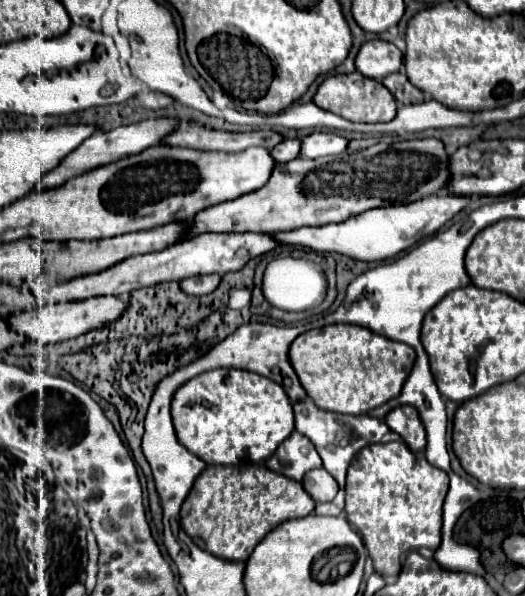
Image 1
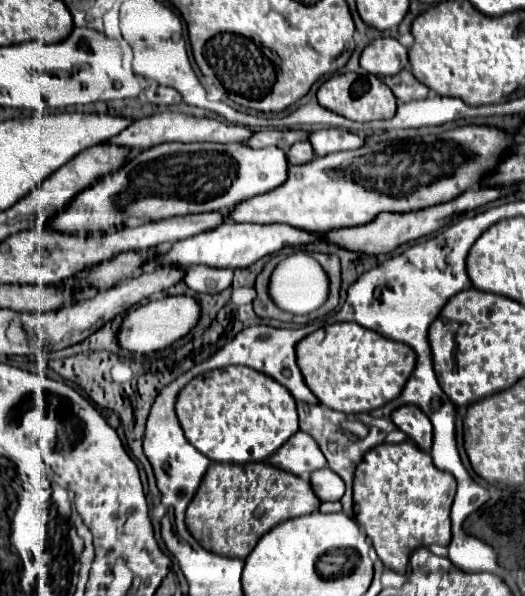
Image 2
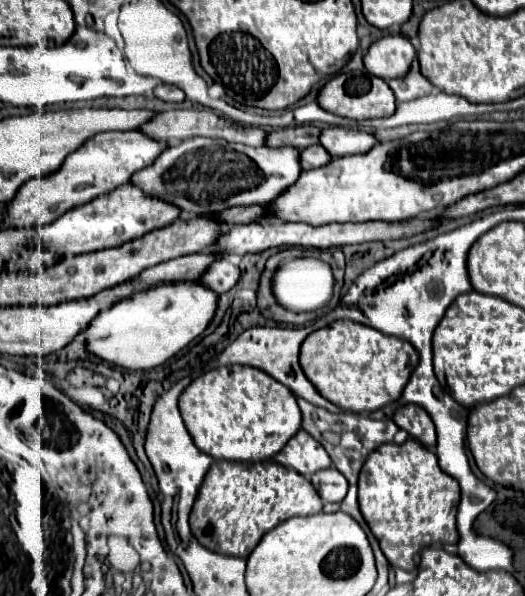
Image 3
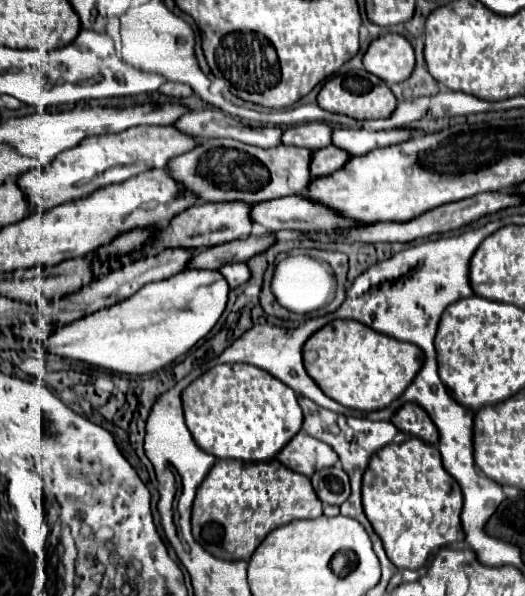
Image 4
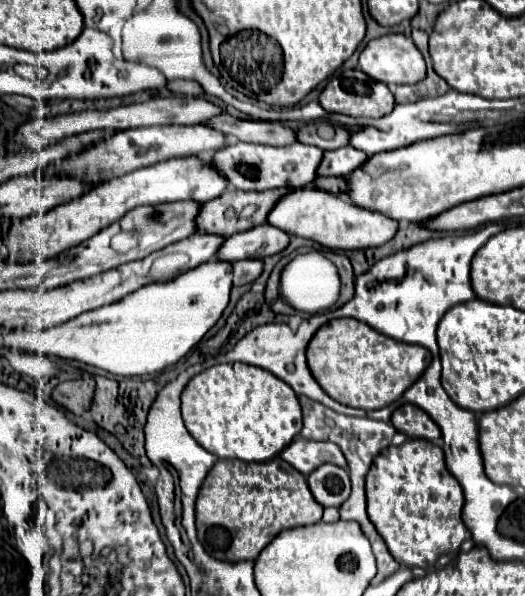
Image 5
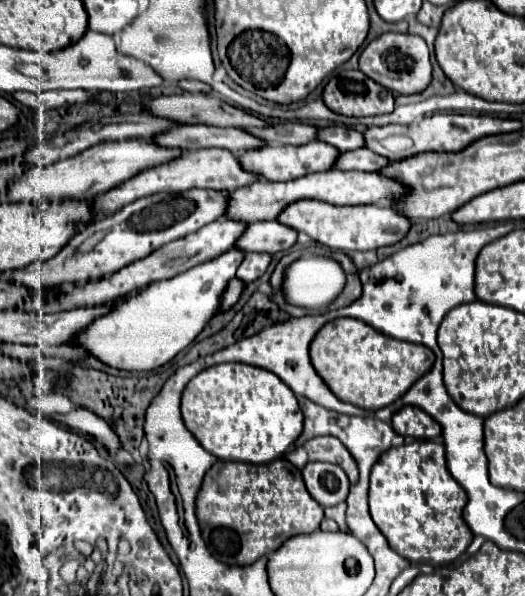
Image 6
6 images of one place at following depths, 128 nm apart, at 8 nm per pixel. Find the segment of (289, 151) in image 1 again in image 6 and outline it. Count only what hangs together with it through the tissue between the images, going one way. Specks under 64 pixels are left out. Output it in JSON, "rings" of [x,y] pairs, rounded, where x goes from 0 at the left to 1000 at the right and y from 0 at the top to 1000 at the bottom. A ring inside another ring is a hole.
{"rings":[[[686,248],[686,252],[670,252],[670,255],[651,255],[640,282],[648,285],[690,285],[690,289],[724,289],[728,282],[735,282],[743,272],[731,268],[731,262],[716,262],[716,255],[701,252],[701,248]]]}

